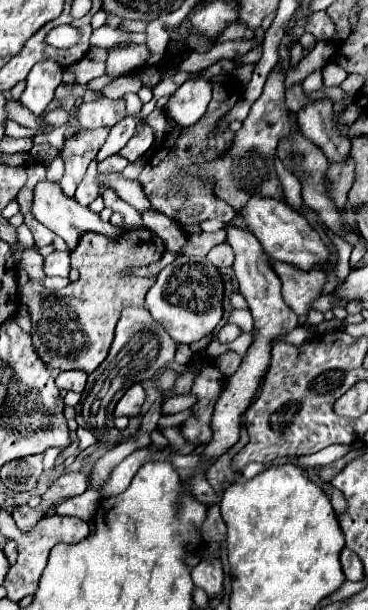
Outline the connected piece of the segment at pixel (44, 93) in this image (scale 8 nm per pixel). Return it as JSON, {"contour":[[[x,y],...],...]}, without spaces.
{"contour":[[[42,61],[34,65],[26,79],[26,89],[18,103],[30,109],[34,115],[42,115],[48,103],[54,99],[56,87],[62,83],[62,69],[54,61]]]}

